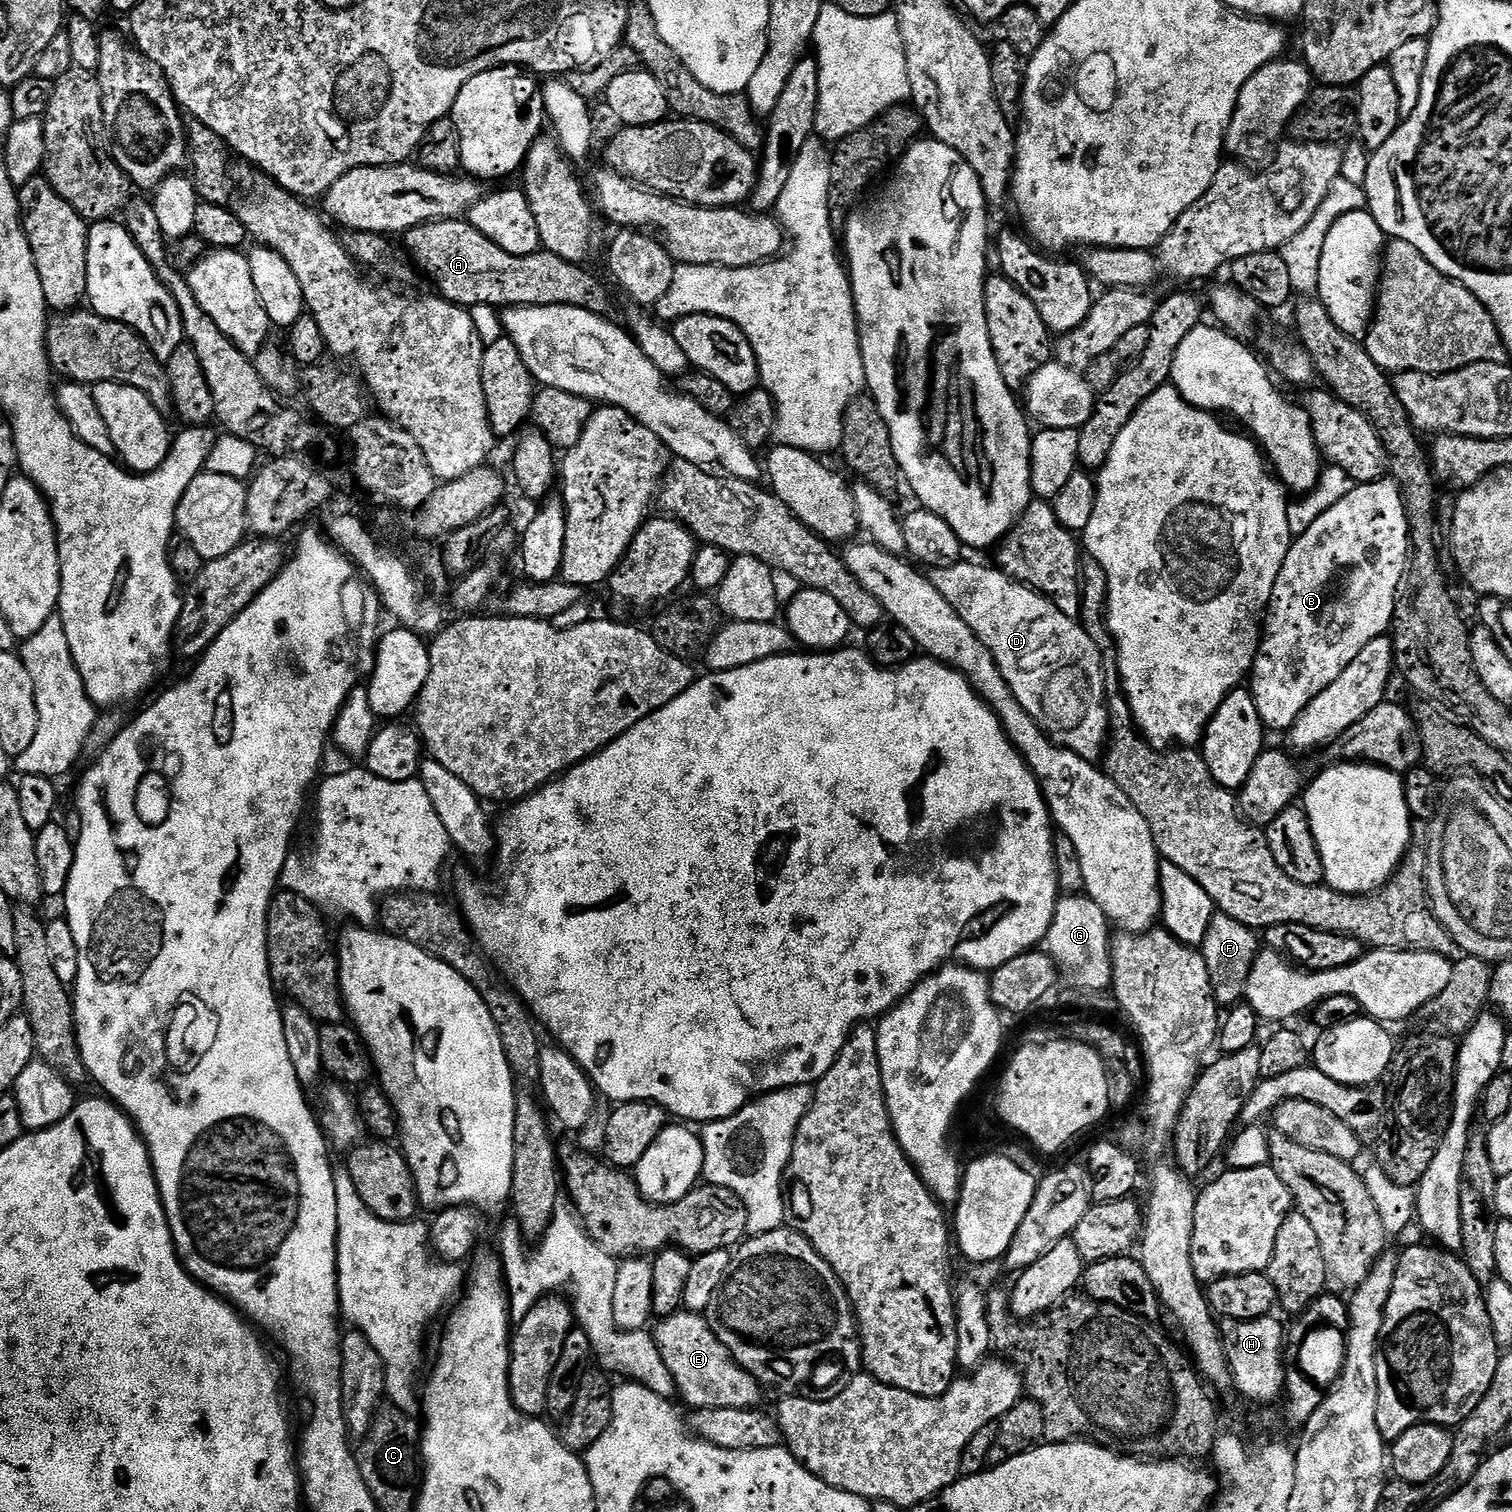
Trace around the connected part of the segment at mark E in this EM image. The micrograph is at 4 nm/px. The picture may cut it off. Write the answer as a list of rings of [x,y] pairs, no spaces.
[[[681,1310],[663,1317],[659,1323],[654,1328],[656,1345],[674,1378],[679,1399],[684,1399],[689,1409],[754,1408],[761,1403],[762,1386],[733,1358],[730,1350],[718,1342],[703,1315]]]

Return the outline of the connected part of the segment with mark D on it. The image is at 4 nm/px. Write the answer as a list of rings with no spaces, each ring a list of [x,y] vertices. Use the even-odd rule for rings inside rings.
[[[961,562],[954,566],[931,569],[930,579],[938,590],[938,594],[942,594],[942,598],[946,598],[946,602],[950,602],[950,606],[954,606],[958,618],[962,618],[962,622],[966,622],[966,626],[970,626],[970,630],[974,630],[974,634],[980,639],[982,646],[986,646],[986,650],[990,650],[1002,678],[1006,678],[1006,682],[1010,686],[1014,698],[1022,704],[1022,710],[1026,710],[1026,714],[1030,714],[1030,718],[1046,733],[1049,740],[1060,748],[1078,754],[1083,760],[1099,761],[1105,751],[1106,741],[1110,735],[1110,708],[1104,705],[1104,664],[1100,661],[1099,650],[1096,649],[1099,648],[1097,641],[1092,639],[1091,634],[1084,629],[1079,620],[1066,618],[1066,614],[1062,614],[1062,610],[1058,610],[1058,606],[1054,606],[1054,602],[1047,600],[1041,592],[1034,591],[1027,584],[1020,584],[1018,581],[1010,579],[1006,573],[1000,571],[999,567],[991,567],[983,568],[980,564]]]

